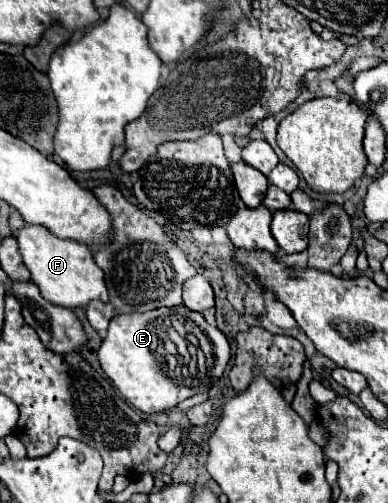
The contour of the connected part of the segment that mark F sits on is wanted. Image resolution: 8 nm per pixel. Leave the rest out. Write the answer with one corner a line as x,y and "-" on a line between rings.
24,226
16,238
20,244
20,256
32,274
32,282
40,288
40,294
50,304
62,308
86,308
90,300
108,302
104,272
94,262
92,250
88,246
62,240
42,226

